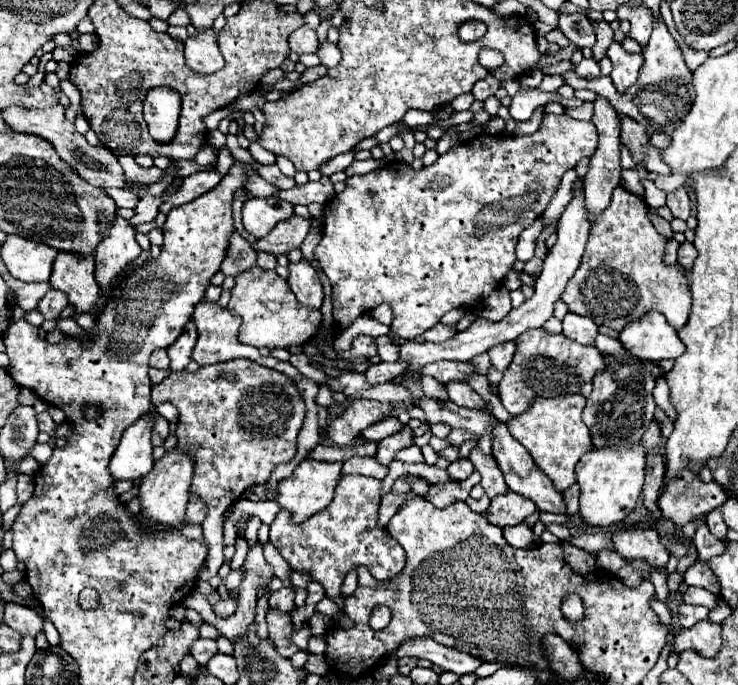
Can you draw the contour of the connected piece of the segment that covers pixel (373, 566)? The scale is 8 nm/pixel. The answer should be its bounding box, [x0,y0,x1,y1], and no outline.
[270,474,404,602]

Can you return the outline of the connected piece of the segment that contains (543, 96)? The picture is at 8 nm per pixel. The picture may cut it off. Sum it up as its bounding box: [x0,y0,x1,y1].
[508,90,584,120]

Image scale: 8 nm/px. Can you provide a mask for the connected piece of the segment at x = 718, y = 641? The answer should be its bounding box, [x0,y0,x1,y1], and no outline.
[672,620,722,658]

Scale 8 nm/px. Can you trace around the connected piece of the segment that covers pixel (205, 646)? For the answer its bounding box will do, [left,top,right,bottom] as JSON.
[190,638,218,666]

